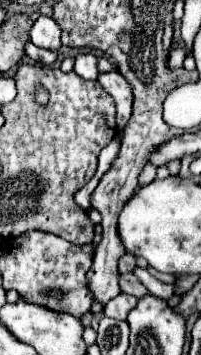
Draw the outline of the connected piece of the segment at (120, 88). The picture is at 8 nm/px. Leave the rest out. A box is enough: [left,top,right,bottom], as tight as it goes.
[98,70,132,130]

